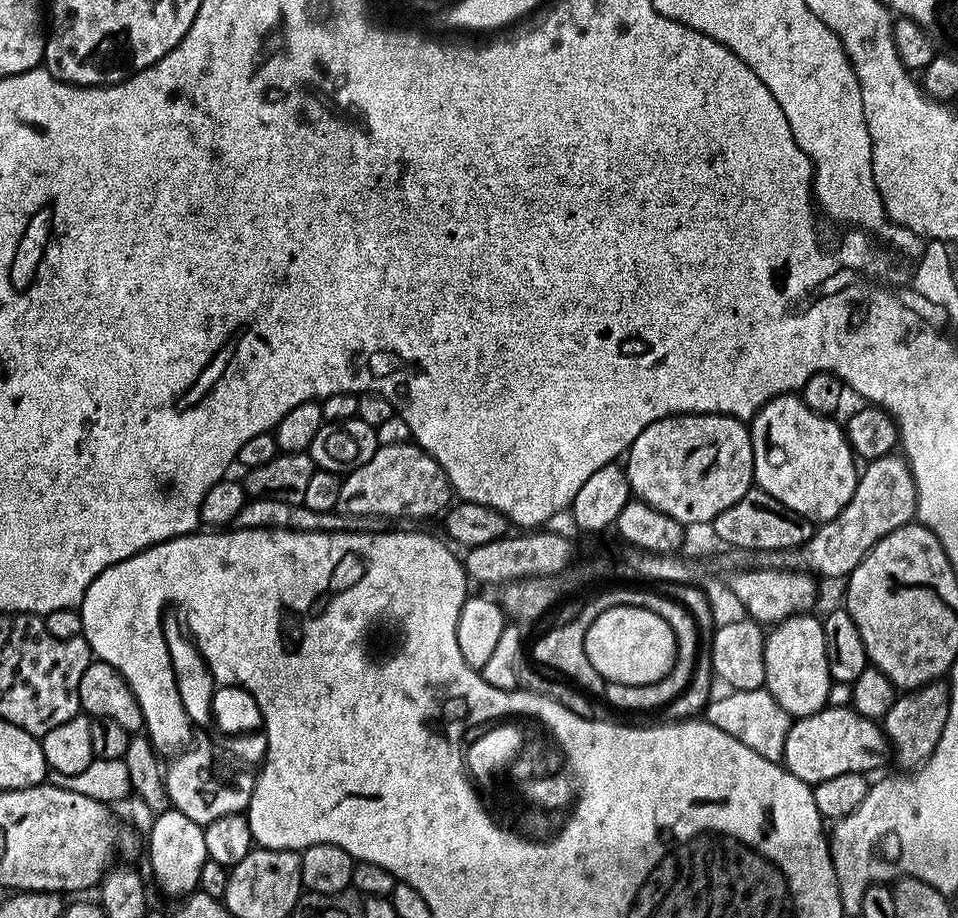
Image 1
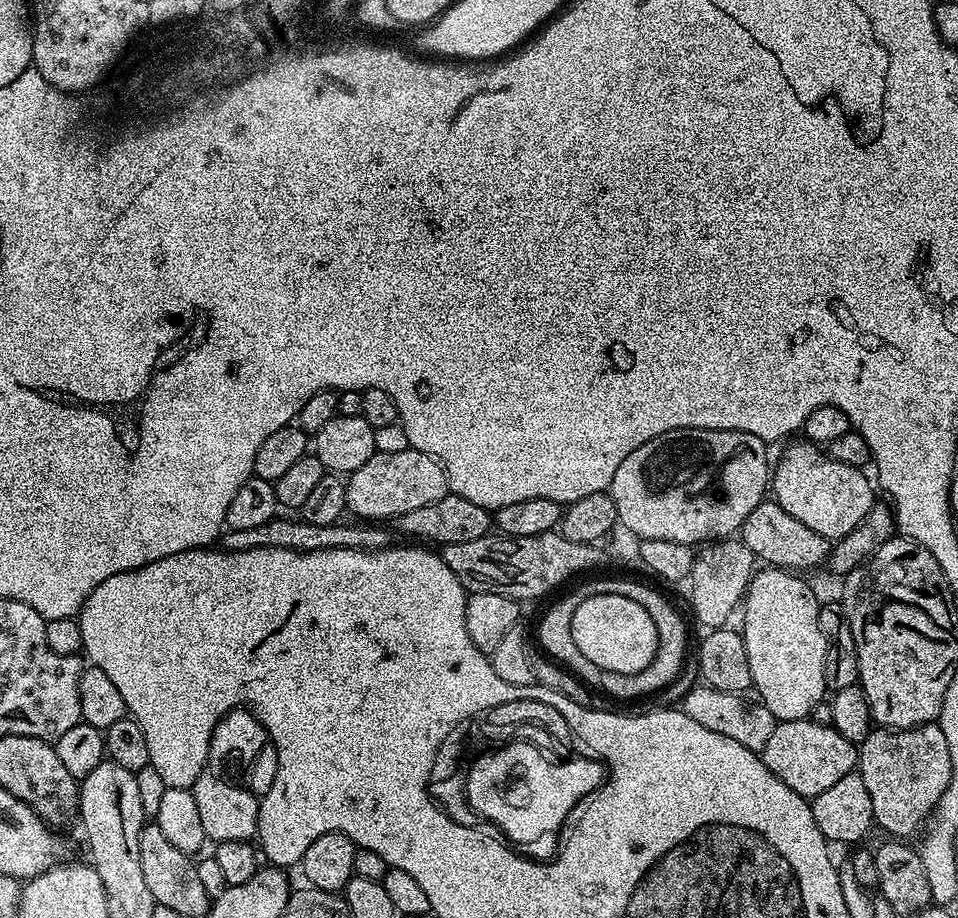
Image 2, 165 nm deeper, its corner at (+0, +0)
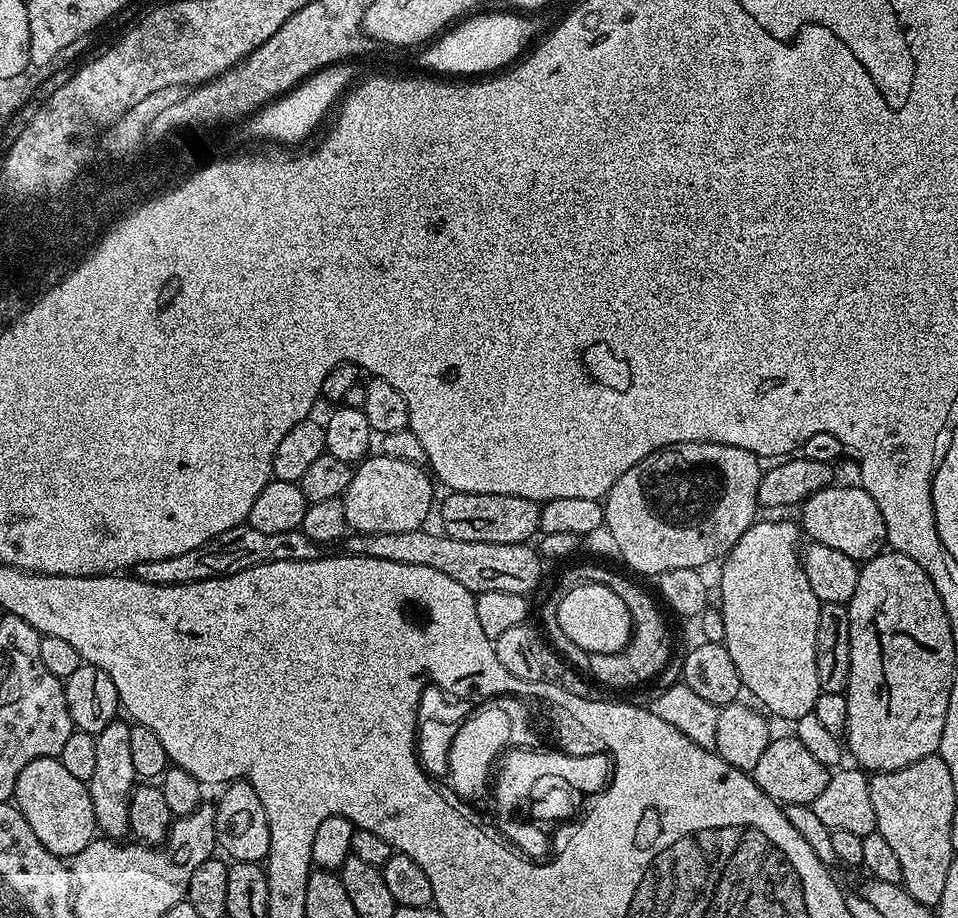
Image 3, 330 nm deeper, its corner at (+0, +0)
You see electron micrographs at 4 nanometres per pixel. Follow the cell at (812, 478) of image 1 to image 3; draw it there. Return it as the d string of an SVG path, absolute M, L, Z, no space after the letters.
M829 486L820 492L815 492L799 505L799 527L809 541L831 546L834 550L842 550L852 560L863 562L880 555L882 548L876 543L885 539L882 514L878 510L878 502L866 494L859 486L853 488L836 488Z

